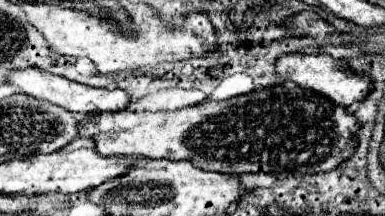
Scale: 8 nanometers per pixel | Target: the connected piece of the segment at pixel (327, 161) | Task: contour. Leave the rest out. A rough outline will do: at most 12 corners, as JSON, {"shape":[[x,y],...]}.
{"shape":[[296,83],[160,113],[88,113],[102,157],[318,173],[358,121]]}

